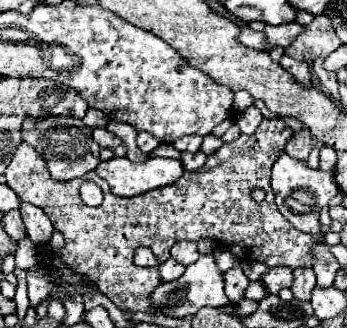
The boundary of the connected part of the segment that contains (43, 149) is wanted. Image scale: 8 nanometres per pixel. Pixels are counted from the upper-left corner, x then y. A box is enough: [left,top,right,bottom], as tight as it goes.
[21,117,101,181]

